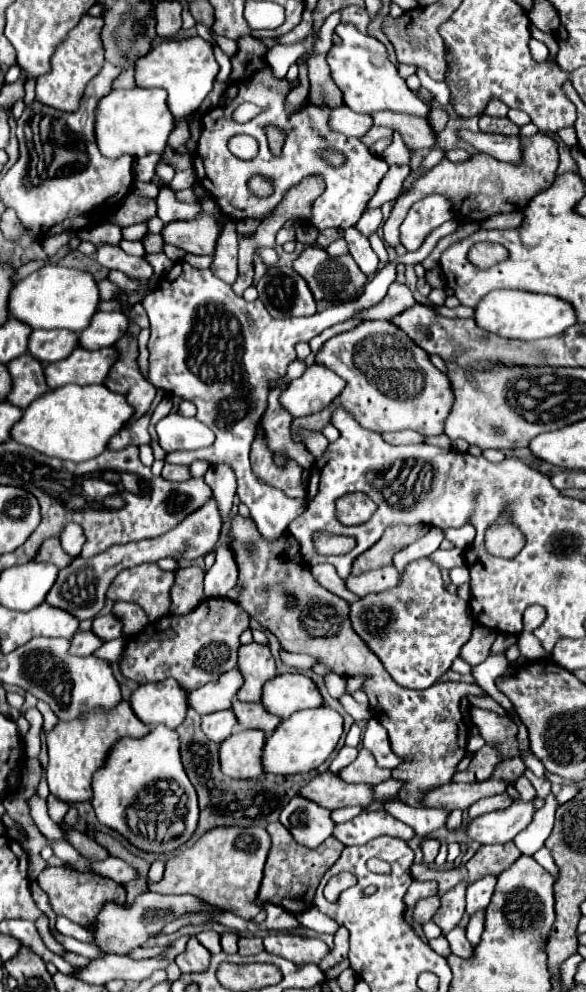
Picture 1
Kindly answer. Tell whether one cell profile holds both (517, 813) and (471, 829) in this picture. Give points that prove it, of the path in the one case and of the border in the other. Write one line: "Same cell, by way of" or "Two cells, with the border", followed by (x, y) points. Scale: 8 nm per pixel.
Same cell, by way of (494, 830)

